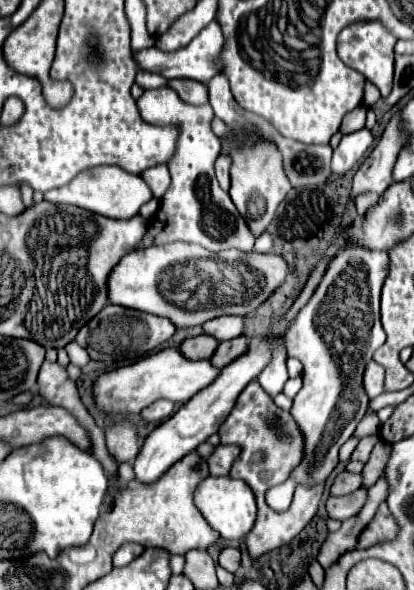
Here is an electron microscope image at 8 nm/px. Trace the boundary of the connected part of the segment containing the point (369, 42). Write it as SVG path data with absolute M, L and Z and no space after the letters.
M357 22L357 24L347 26L339 34L337 52L339 52L339 58L347 66L359 70L369 82L373 82L381 90L381 96L387 98L393 86L393 46L395 42L397 38L391 36L379 22Z

